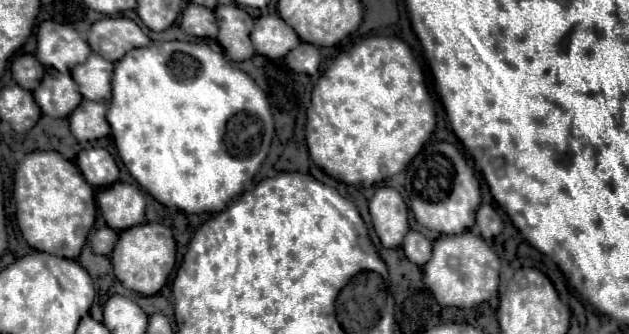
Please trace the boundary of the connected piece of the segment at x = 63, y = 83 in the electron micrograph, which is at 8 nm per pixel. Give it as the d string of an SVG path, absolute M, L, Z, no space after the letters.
M53 68L45 72L41 86L33 94L41 112L49 118L67 118L81 102L81 94L73 78L69 74L59 74Z

